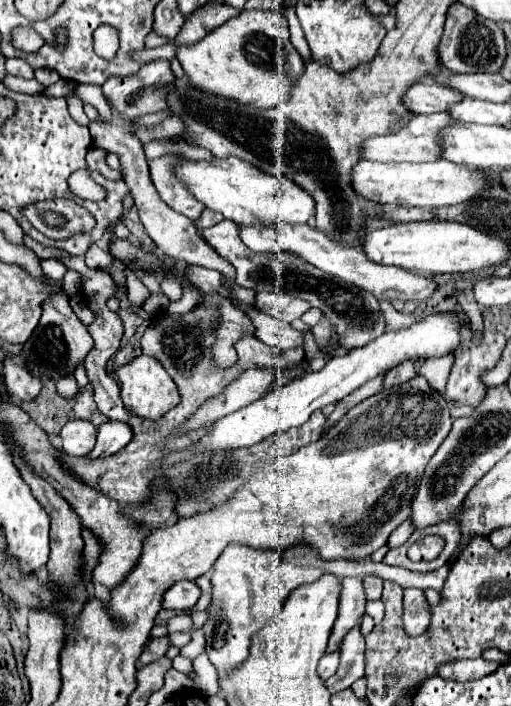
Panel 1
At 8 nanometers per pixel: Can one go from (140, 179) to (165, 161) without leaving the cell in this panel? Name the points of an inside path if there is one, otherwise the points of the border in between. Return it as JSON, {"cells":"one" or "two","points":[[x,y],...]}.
{"cells":"two","points":[[149,161],[150,176],[162,202],[167,204],[172,210],[194,221]]}

